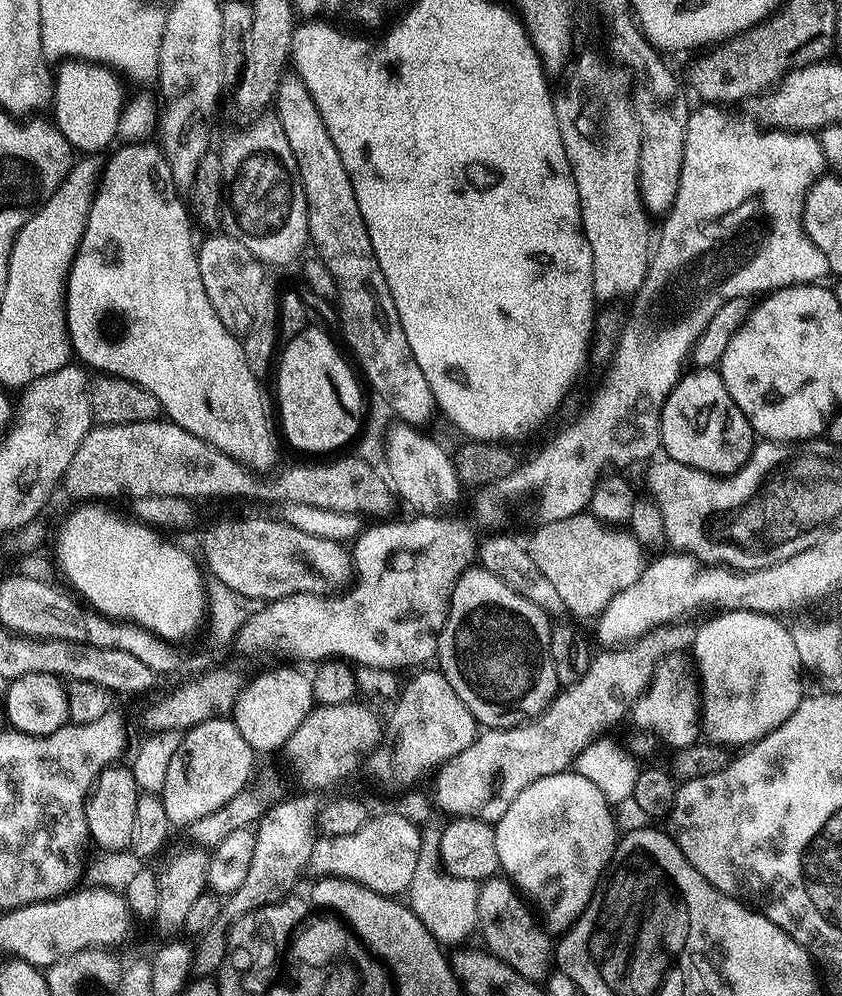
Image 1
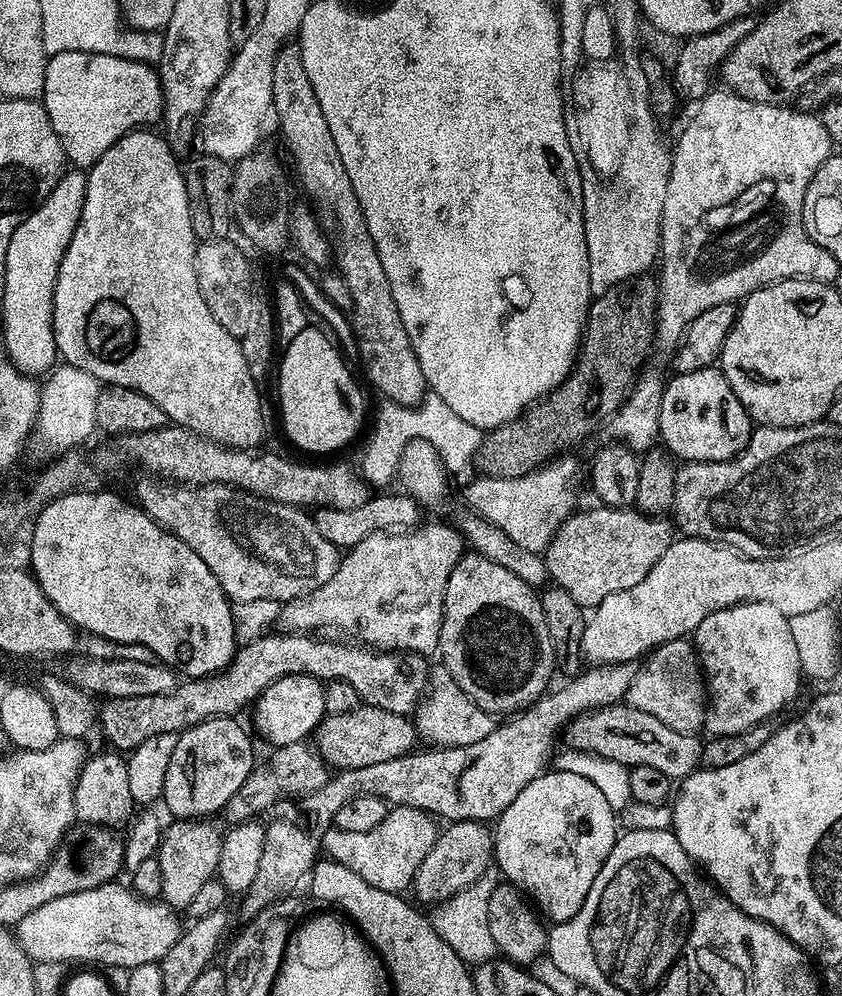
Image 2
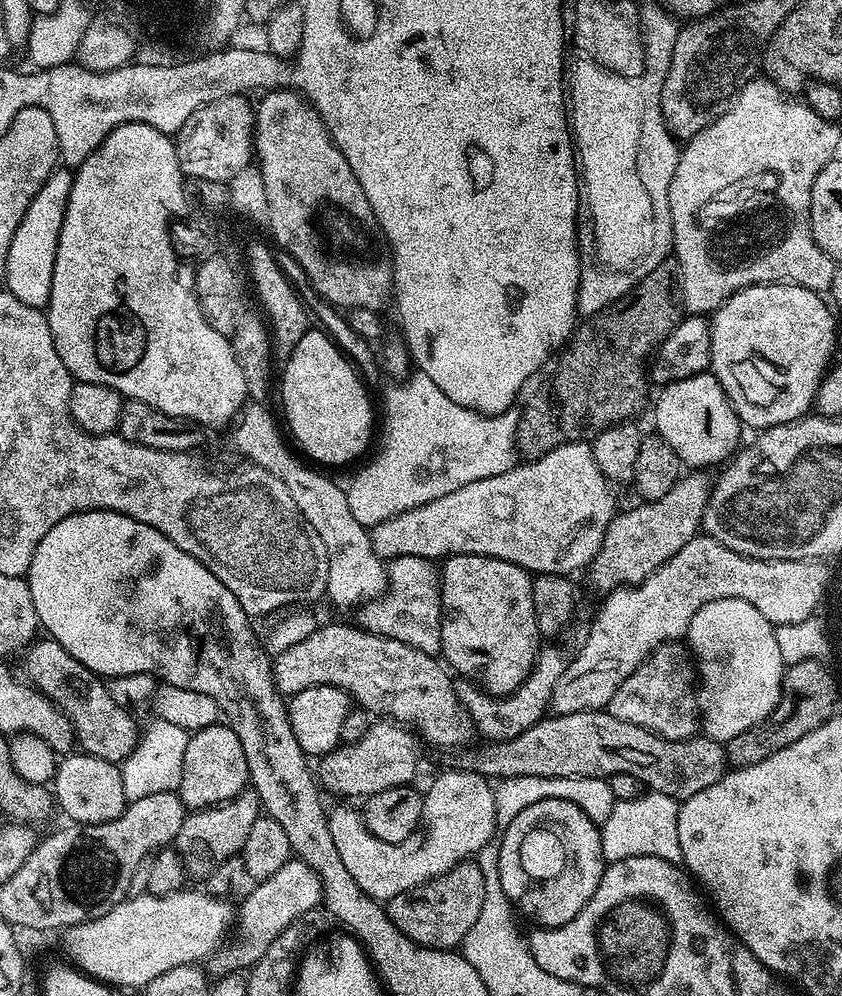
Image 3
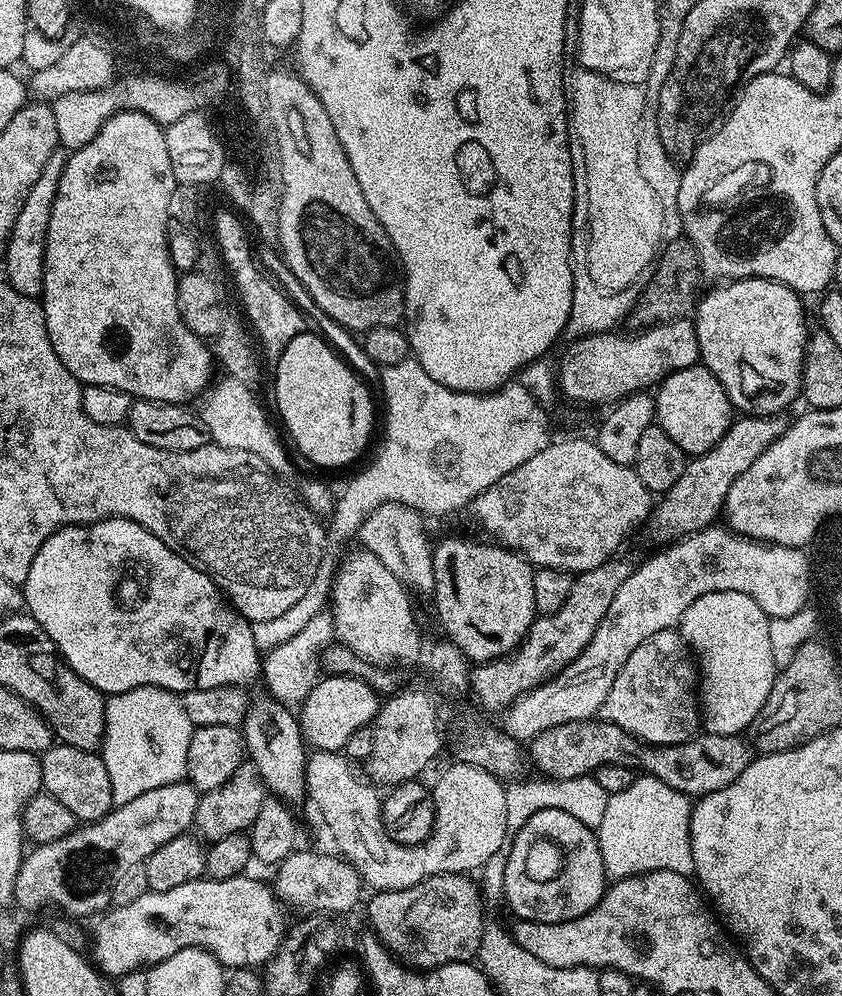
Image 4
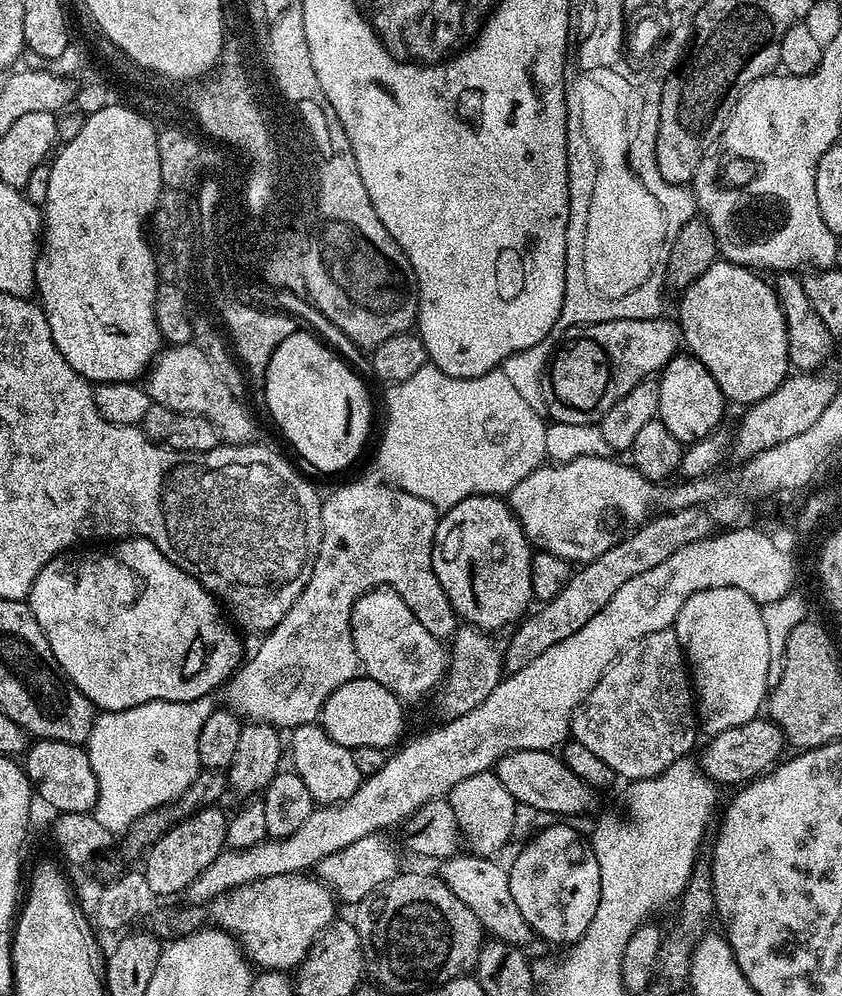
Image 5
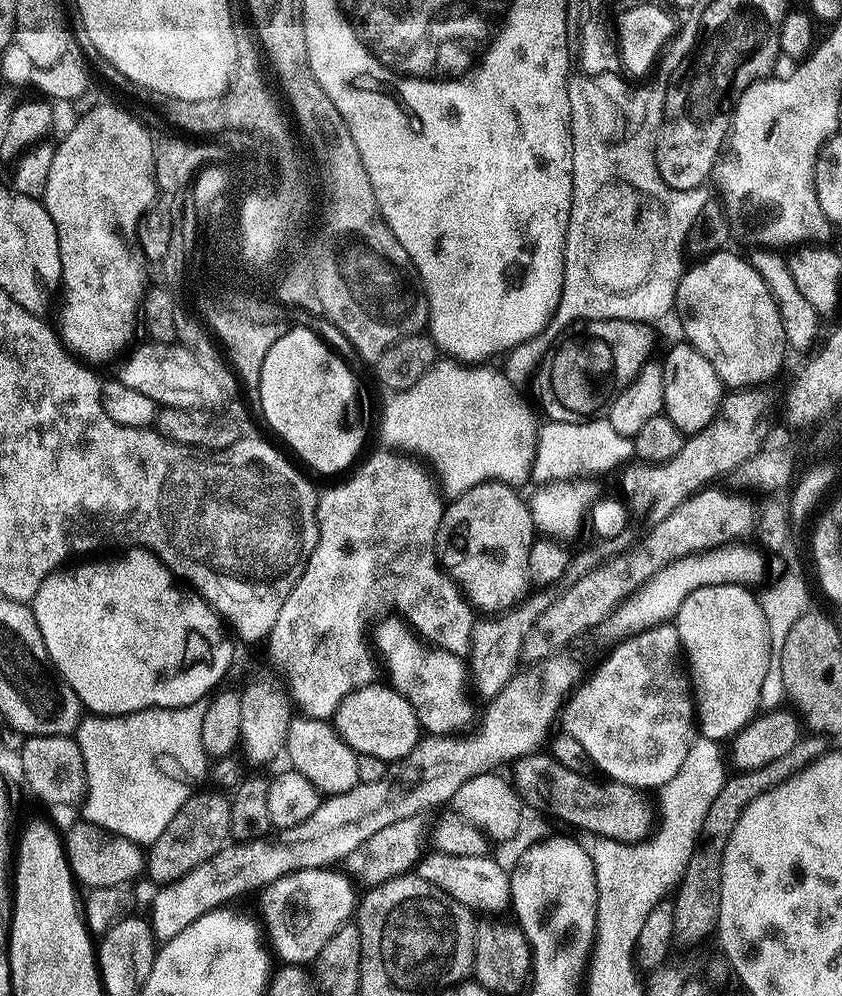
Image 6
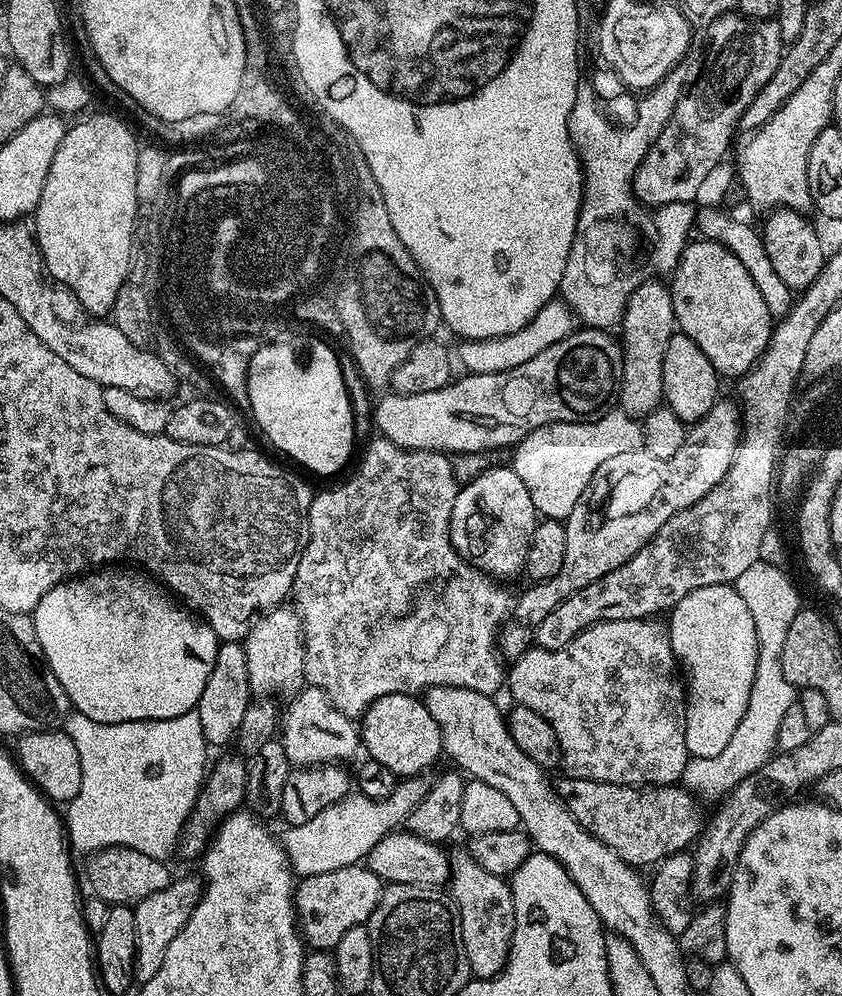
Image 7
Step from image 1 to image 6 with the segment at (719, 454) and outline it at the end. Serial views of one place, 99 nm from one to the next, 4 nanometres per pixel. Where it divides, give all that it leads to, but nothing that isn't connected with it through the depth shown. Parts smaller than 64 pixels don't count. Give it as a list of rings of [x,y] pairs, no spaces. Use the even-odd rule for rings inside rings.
[[[687,342],[679,343],[674,345],[665,356],[662,356],[664,365],[663,415],[668,416],[670,422],[674,422],[674,426],[678,426],[678,430],[682,430],[685,434],[691,434],[710,426],[710,422],[718,414],[721,402],[724,401],[726,389],[724,383],[718,378],[714,366],[710,366],[710,362],[706,362],[706,358],[702,358],[702,354],[698,354],[696,348]]]

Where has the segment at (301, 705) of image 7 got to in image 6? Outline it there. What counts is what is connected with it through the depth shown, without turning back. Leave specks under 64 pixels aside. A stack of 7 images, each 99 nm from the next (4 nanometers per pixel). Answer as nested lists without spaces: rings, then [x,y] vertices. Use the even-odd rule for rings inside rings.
[[[307,714],[297,715],[290,722],[284,746],[286,757],[292,763],[289,765],[298,774],[304,775],[322,794],[336,796],[361,783],[356,761],[358,754],[328,720],[316,720]]]

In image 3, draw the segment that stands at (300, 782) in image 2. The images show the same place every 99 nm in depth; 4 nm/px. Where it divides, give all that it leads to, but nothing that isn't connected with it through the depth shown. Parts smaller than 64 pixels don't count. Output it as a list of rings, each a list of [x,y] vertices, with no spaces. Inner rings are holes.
[[[391,718],[377,719],[370,724],[367,735],[360,741],[337,746],[319,757],[319,787],[325,793],[367,798],[382,790],[411,785],[420,768],[420,744],[421,737],[411,727]]]

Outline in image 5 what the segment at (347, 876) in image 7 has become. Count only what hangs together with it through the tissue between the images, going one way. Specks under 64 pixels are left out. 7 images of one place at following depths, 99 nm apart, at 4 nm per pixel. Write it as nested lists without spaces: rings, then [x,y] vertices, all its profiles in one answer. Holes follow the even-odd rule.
[[[291,872],[290,874],[274,874],[270,878],[262,878],[261,880],[255,880],[250,882],[246,886],[238,886],[224,893],[222,896],[215,896],[214,899],[207,905],[208,912],[212,915],[211,923],[217,928],[221,928],[222,931],[230,933],[237,943],[244,950],[244,955],[248,957],[249,961],[257,969],[267,970],[270,972],[288,972],[289,970],[299,969],[300,964],[304,961],[304,956],[307,954],[309,948],[313,947],[317,943],[316,935],[331,922],[336,916],[336,907],[338,907],[338,901],[335,896],[332,895],[332,891],[321,882],[317,880],[315,875],[305,874],[304,872]]]

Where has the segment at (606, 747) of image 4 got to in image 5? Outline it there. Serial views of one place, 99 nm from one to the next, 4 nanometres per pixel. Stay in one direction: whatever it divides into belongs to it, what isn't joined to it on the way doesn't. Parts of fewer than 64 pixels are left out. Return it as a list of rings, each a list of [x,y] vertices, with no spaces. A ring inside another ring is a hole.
[[[757,718],[742,726],[734,726],[707,741],[704,753],[698,756],[700,771],[712,779],[713,784],[736,784],[743,786],[758,776],[776,767],[778,761],[785,755],[786,741],[784,731],[773,720]]]

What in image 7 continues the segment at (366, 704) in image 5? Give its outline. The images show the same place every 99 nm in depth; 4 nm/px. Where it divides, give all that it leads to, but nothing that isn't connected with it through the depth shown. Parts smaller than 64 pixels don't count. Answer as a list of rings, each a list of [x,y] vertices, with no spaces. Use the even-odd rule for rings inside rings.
[[[399,692],[378,698],[364,711],[362,723],[359,725],[363,751],[381,769],[389,768],[397,772],[400,778],[416,778],[424,772],[436,759],[441,759],[442,745],[440,727],[424,705],[423,699],[412,694]]]

